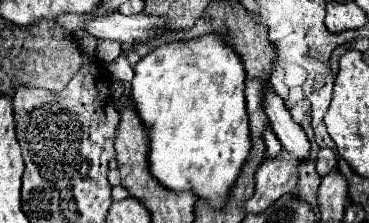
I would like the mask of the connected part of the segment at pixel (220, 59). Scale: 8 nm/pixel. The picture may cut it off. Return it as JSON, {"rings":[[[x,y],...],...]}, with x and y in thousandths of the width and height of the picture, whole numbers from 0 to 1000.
{"rings":[[[556,157],[556,166],[534,166],[518,184],[480,184],[480,193],[453,193],[453,202],[431,202],[425,220],[415,220],[404,247],[393,247],[371,291],[366,291],[366,345],[355,363],[355,453],[360,480],[371,498],[371,516],[382,525],[388,561],[404,587],[404,767],[409,785],[453,848],[463,857],[523,857],[539,892],[556,892],[572,928],[604,928],[631,830],[637,803],[648,794],[648,767],[675,695],[680,668],[680,623],[675,623],[675,534],[669,534],[669,498],[664,498],[664,309],[659,283],[648,265],[648,247],[637,247],[637,229],[626,229],[626,211],[615,211],[615,193],[599,193],[593,157]]]}

